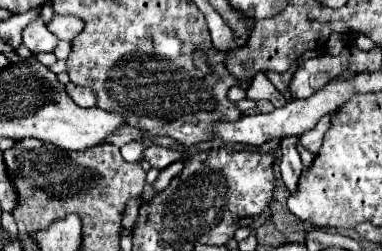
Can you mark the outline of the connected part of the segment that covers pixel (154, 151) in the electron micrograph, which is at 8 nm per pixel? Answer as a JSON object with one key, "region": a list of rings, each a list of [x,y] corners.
{"region":[[[149,146],[143,152],[143,158],[157,170],[167,168],[169,164],[177,162],[183,158],[183,150],[175,150],[175,148],[163,148],[163,146]]]}

